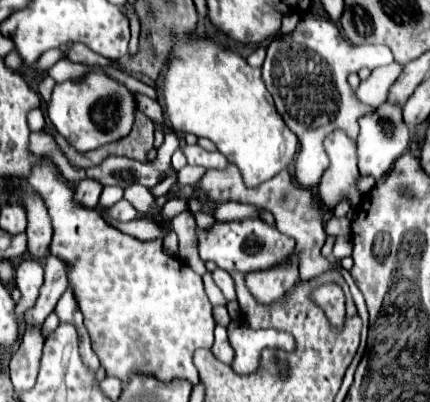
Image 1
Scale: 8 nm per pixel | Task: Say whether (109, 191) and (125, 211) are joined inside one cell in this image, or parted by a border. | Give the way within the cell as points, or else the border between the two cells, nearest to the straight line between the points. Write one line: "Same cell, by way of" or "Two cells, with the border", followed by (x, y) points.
Two cells, with the border (106, 210), (110, 208), (110, 206), (113, 206), (117, 201), (122, 200), (122, 198), (124, 197)

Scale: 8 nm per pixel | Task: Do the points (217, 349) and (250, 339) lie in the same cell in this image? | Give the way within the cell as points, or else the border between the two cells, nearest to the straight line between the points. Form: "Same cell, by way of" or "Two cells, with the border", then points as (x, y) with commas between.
Two cells, with the border (227, 327), (228, 340), (230, 341), (230, 344), (232, 345), (232, 348), (235, 352), (235, 358), (231, 365)

